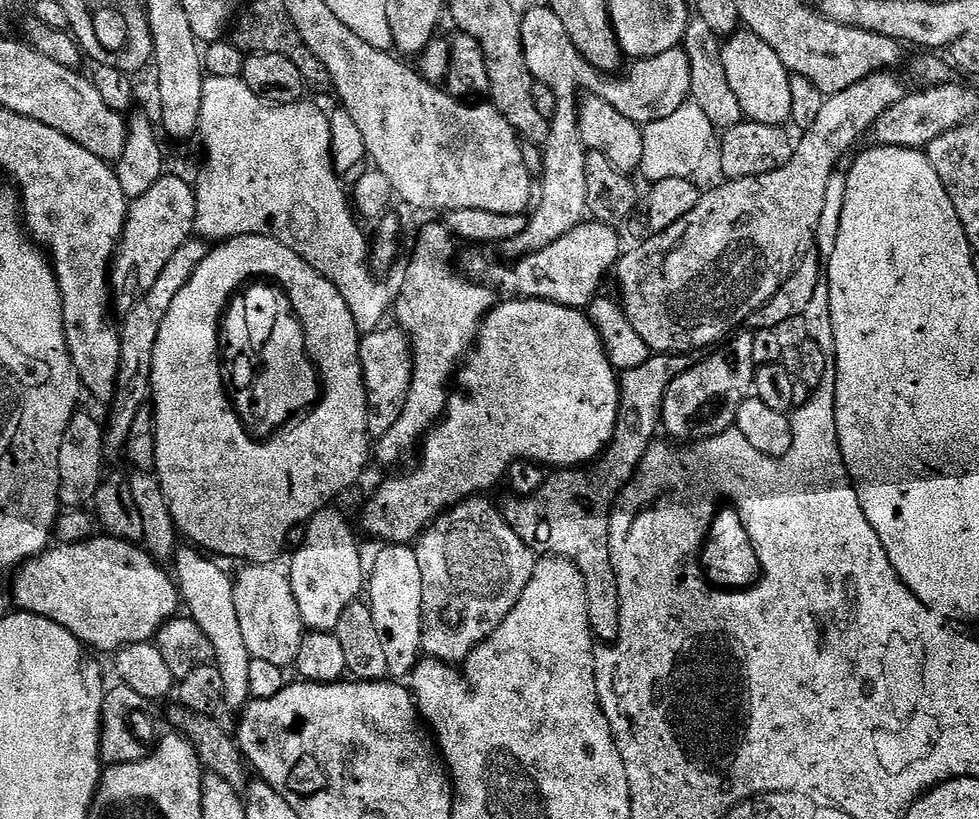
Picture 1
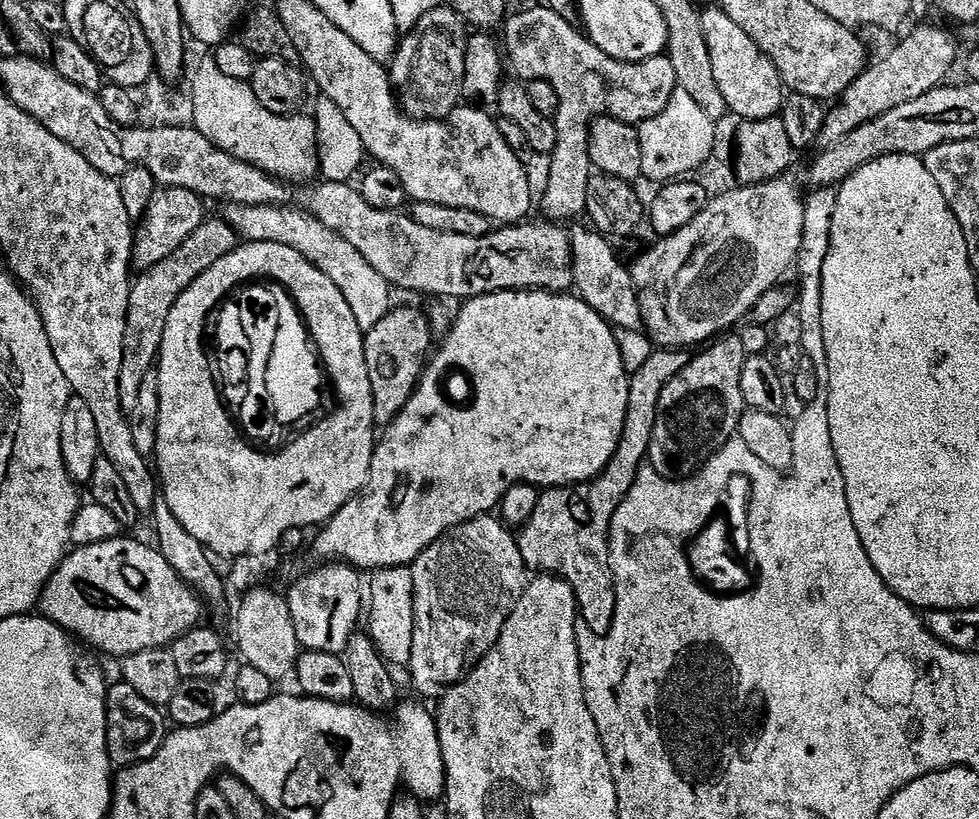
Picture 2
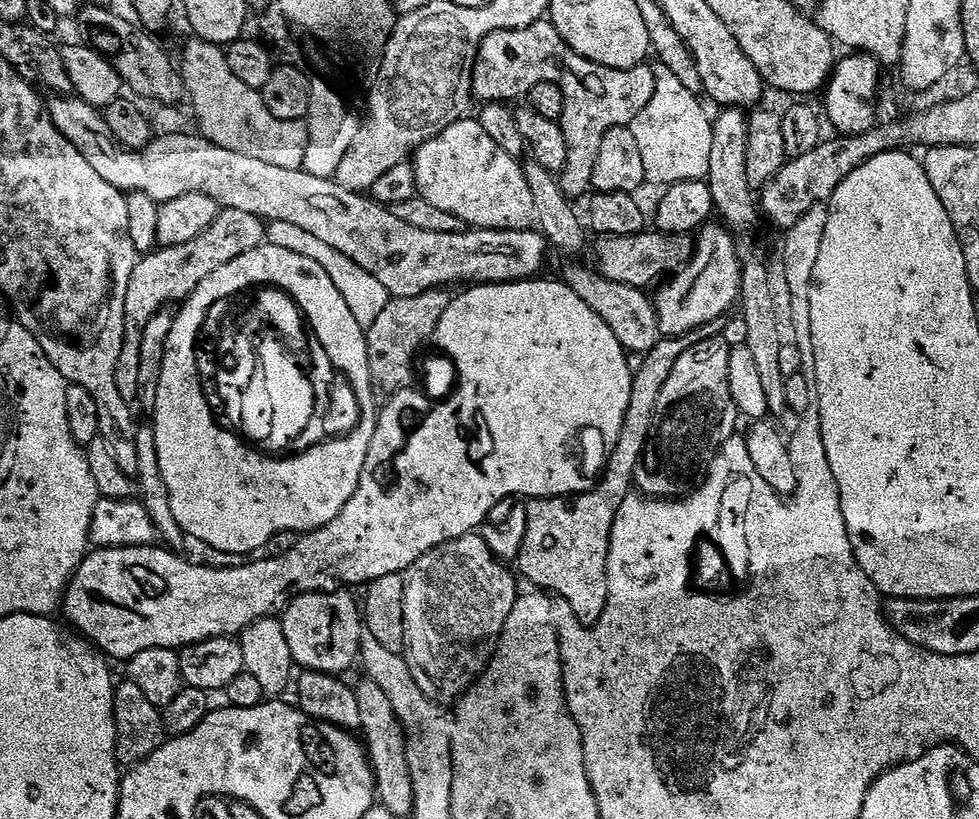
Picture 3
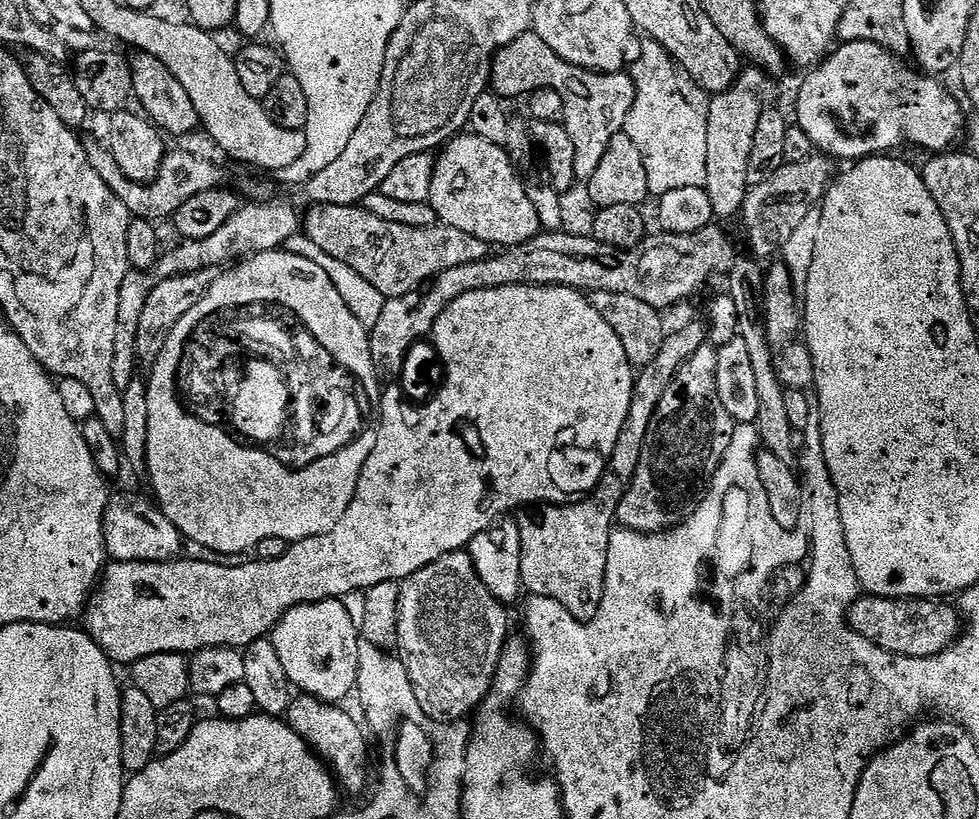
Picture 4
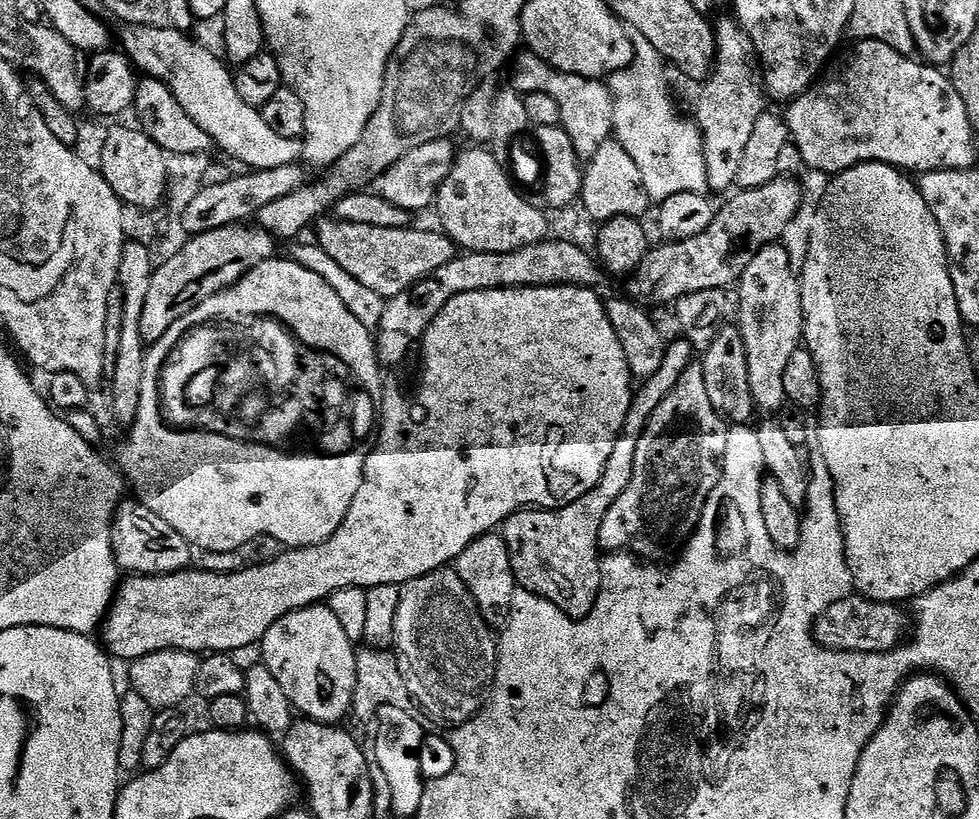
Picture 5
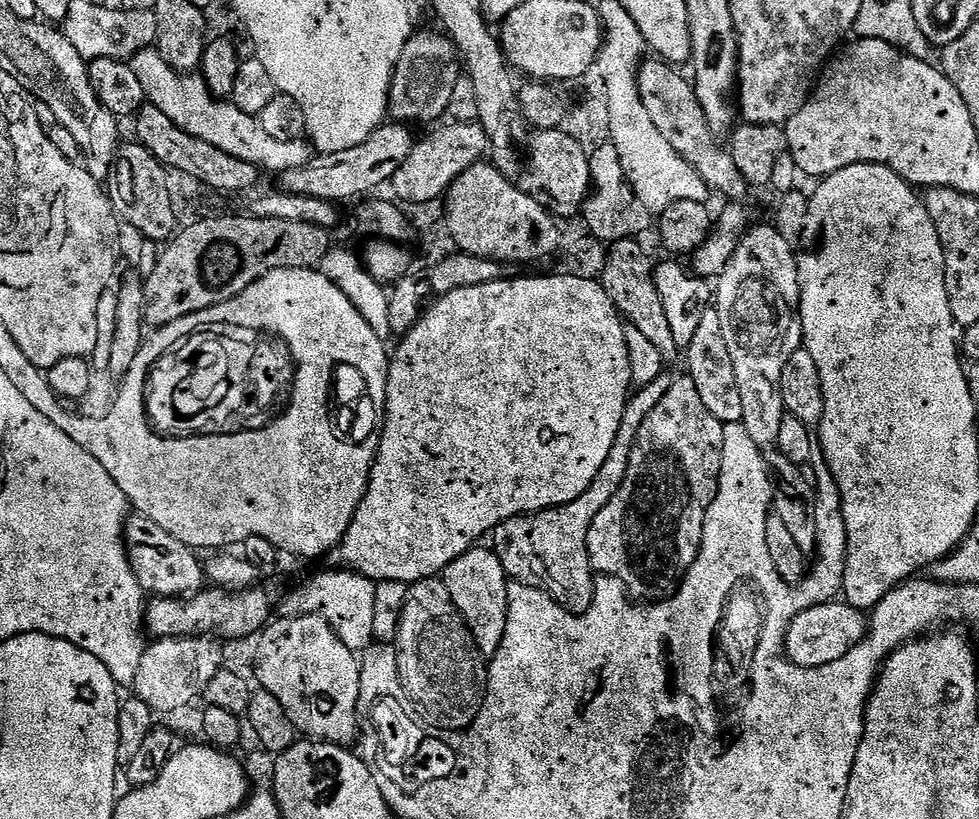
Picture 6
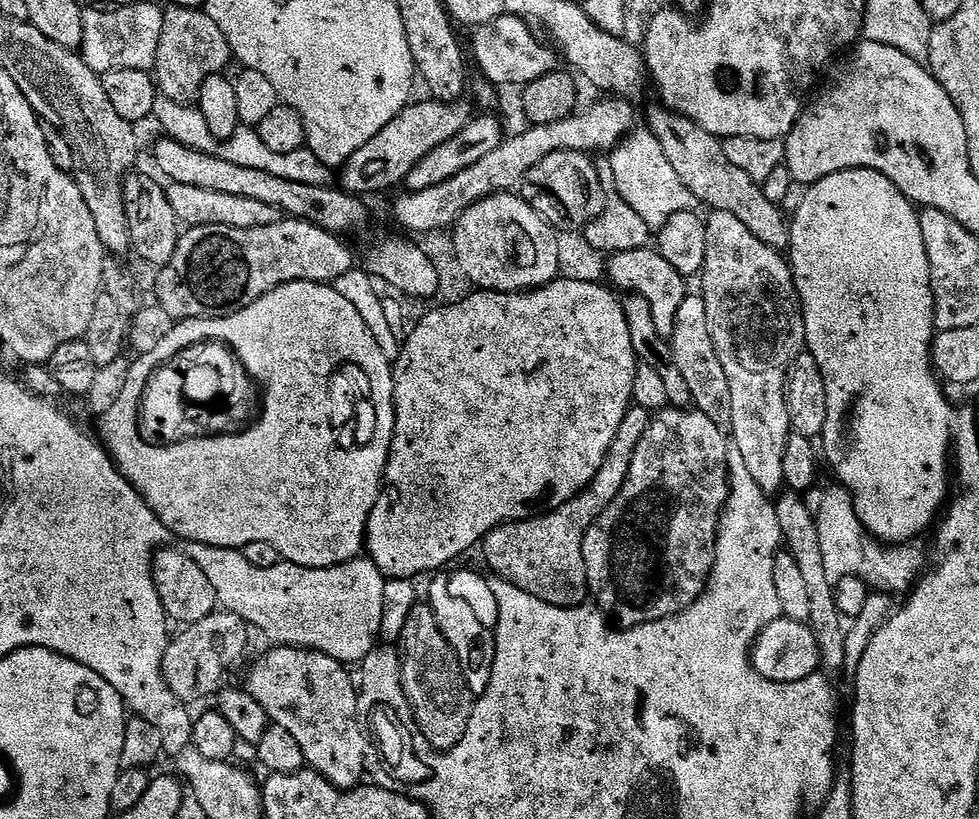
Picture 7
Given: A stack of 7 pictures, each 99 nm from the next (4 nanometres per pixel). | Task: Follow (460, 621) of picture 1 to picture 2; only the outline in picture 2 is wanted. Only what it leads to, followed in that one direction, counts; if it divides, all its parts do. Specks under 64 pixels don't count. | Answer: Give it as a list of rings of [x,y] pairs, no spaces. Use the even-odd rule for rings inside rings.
[[[492,514],[478,516],[442,534],[410,565],[414,582],[414,646],[410,680],[420,688],[443,689],[460,683],[498,642],[506,618],[528,586],[530,570],[524,565],[520,546],[509,525]]]

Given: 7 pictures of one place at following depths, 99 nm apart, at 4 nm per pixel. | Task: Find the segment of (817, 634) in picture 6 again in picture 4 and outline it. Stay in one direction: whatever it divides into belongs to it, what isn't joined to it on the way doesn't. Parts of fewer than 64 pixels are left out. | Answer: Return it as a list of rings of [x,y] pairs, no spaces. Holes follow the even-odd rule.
[[[861,595],[855,600],[852,608],[848,611],[848,627],[852,628],[862,638],[874,642],[882,650],[893,652],[899,656],[910,658],[926,658],[937,656],[940,652],[947,650],[952,643],[961,635],[962,616],[952,608],[947,608],[947,603],[934,600],[887,600],[881,596]]]

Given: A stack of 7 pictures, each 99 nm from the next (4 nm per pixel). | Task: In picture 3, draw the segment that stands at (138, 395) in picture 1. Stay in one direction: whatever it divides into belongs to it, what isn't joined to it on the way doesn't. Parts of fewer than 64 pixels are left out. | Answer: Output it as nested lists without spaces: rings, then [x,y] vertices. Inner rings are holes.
[[[221,208],[220,212],[210,222],[206,230],[198,234],[198,238],[190,238],[190,242],[182,242],[182,246],[170,246],[153,250],[143,258],[137,259],[134,266],[134,274],[130,274],[130,286],[126,286],[126,318],[124,319],[124,345],[122,346],[122,358],[118,358],[116,367],[116,381],[118,382],[118,394],[132,402],[138,394],[138,366],[142,366],[142,330],[146,330],[146,322],[154,318],[154,314],[165,311],[168,304],[179,305],[192,295],[192,291],[200,285],[214,270],[226,266],[226,262],[234,262],[234,258],[242,258],[242,254],[250,254],[266,240],[266,224],[254,214],[246,214],[243,210],[230,210]]]

